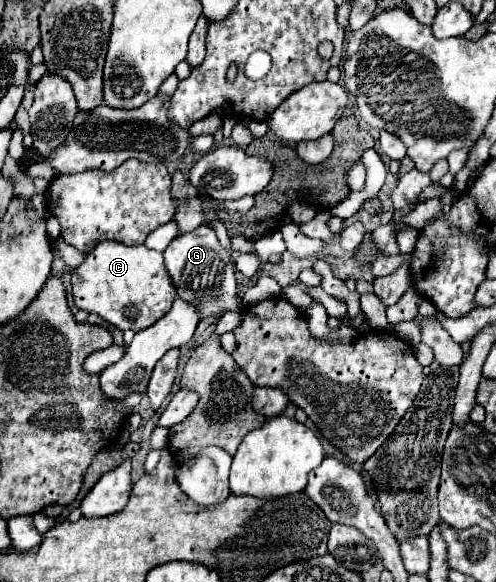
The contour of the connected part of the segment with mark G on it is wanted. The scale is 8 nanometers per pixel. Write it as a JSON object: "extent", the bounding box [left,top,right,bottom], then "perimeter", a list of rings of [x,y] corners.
{"extent":[164,226,238,318],"perimeter":[[[210,226],[194,228],[174,238],[164,250],[164,264],[174,280],[178,296],[200,308],[202,318],[220,316],[230,310],[238,310],[238,292],[234,280],[234,266],[228,252],[220,246],[216,232]]]}

